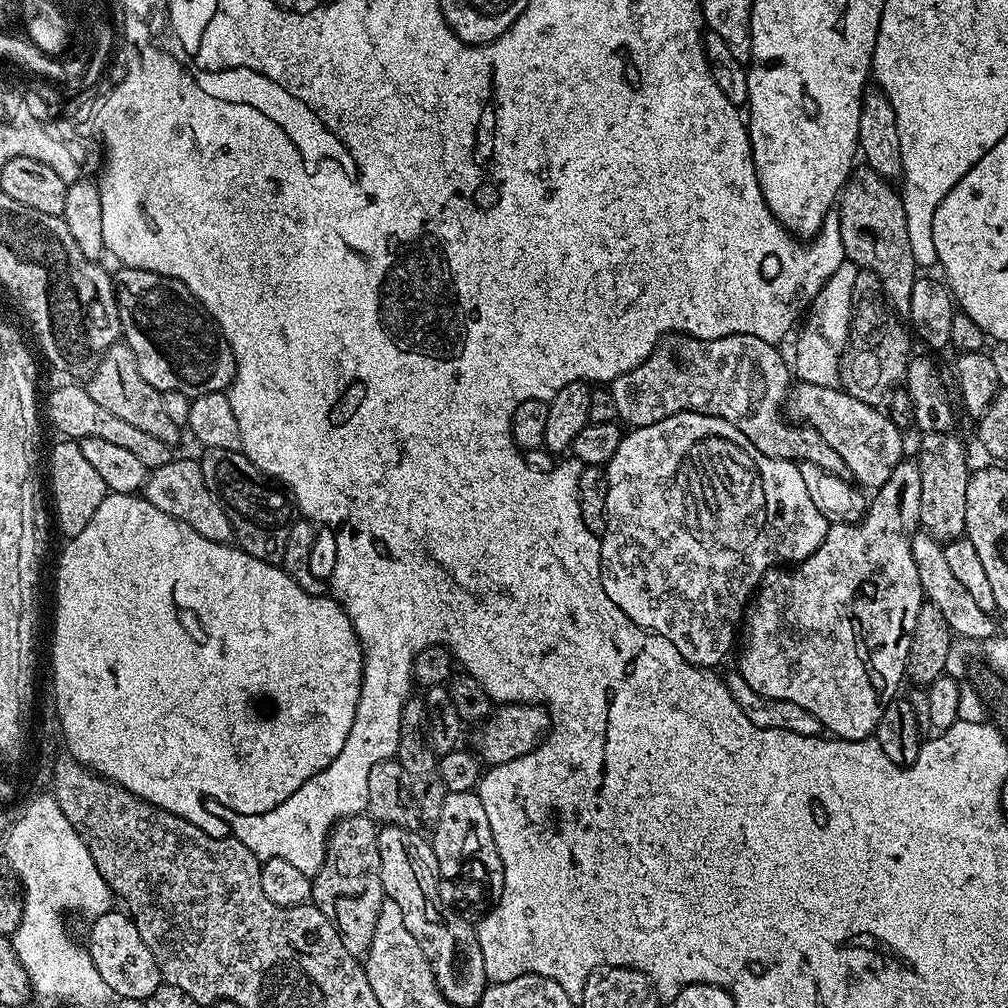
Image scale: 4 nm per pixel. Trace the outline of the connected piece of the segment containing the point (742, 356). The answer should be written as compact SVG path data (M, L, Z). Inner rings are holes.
M669 334L656 343L655 350L641 364L634 366L634 370L611 381L610 395L616 407L616 415L632 428L662 422L662 418L670 418L679 412L701 412L707 416L717 416L742 430L742 434L746 434L746 438L750 438L750 442L754 442L754 446L758 446L758 450L770 458L808 461L828 472L843 473L845 467L842 458L838 458L838 450L834 450L834 446L830 446L816 428L793 422L782 411L790 391L790 364L784 361L780 350L777 345L762 342L762 338L754 338L754 334L734 334L717 340Z

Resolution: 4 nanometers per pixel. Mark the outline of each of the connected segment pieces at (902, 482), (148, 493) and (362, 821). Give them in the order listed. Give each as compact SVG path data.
M905 458L894 466L894 474L886 478L880 488L875 489L874 495L867 505L867 512L856 524L829 523L826 538L822 538L822 546L814 550L804 560L791 567L777 566L771 568L760 581L759 588L754 593L754 599L747 609L742 621L742 644L744 649L740 652L740 665L738 671L746 682L750 682L753 690L758 690L766 698L795 702L802 706L802 710L810 710L814 718L818 718L821 729L827 730L833 737L842 740L867 740L875 733L878 722L886 710L886 706L897 695L900 688L900 679L906 676L906 658L910 650L910 638L914 630L914 622L918 618L918 610L925 603L924 591L918 582L918 566L914 566L912 553L912 534L917 531L920 524L920 507L922 506L922 470L915 459Z
M174 458L166 462L166 466L151 469L148 479L144 481L142 495L149 500L158 510L170 514L181 524L190 526L202 534L202 538L210 538L219 544L229 543L233 539L230 518L226 518L224 507L216 499L216 493L209 490L202 478L199 463L193 460L180 460Z
M367 814L348 816L339 820L328 833L328 845L324 861L312 877L311 903L332 920L340 931L342 946L357 958L368 955L368 947L374 934L374 922L378 920L385 902L384 887L380 877L380 843L376 837L377 821Z

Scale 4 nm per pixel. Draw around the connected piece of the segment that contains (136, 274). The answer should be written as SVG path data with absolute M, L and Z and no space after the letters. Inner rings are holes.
M123 266L117 269L114 287L120 330L123 343L130 346L138 362L138 374L161 394L178 391L195 398L231 388L236 377L236 355L188 287L173 276L150 270Z

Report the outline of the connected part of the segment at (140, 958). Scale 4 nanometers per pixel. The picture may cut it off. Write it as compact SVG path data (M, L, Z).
M106 911L91 921L92 929L88 932L86 955L98 970L102 982L112 991L113 997L143 1002L162 987L158 962L154 962L150 946L142 942L142 934L138 934L138 926L127 911L116 911Z

